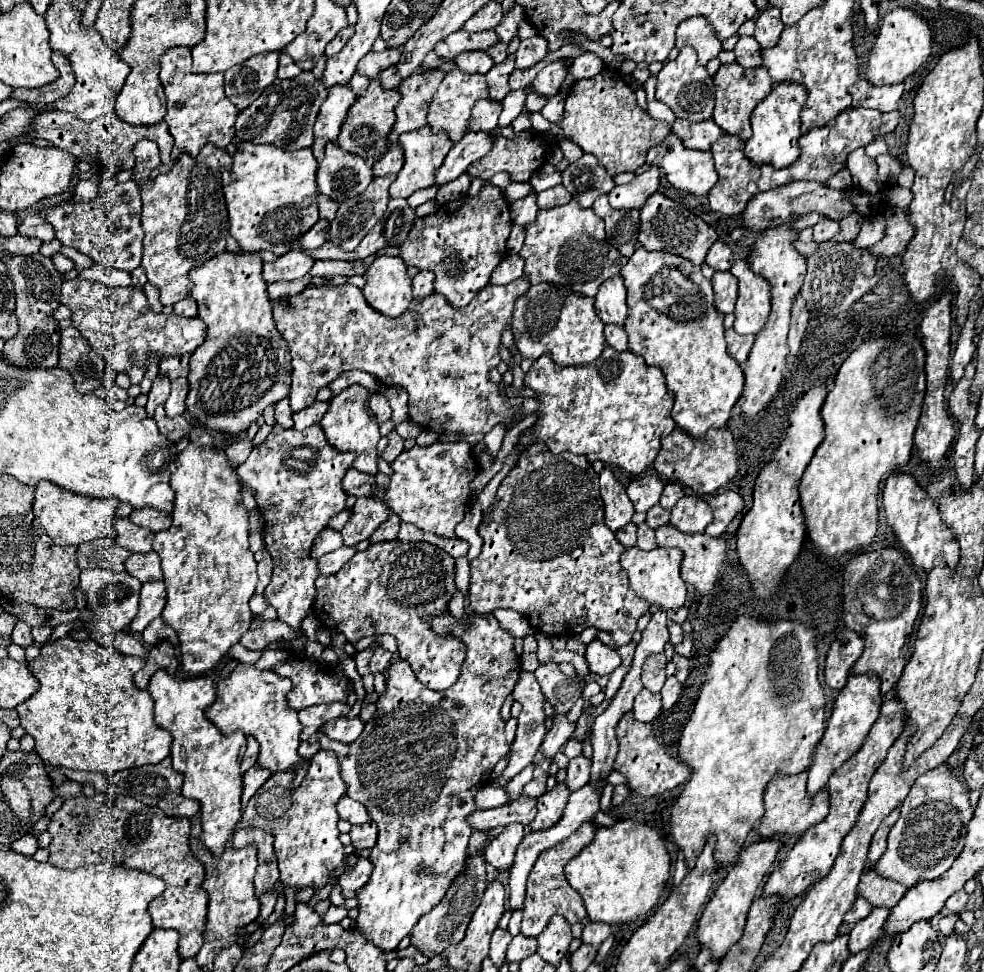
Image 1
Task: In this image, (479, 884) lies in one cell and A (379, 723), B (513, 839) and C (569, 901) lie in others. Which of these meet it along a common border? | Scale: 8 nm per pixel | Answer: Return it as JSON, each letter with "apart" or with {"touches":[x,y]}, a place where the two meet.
{"A":{"touches":[431,909]},"B":{"touches":[484,858]},"C":"apart"}

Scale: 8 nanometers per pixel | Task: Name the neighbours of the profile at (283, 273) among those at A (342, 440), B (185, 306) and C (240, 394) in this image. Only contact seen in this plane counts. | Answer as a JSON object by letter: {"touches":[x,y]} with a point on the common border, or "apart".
{"A":"apart","B":"apart","C":{"touches":[262,274]}}

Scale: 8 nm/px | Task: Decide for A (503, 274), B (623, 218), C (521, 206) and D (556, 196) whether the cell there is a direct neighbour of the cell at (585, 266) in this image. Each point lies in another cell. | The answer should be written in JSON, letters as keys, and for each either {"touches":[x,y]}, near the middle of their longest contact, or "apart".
{"A":{"touches":[523,263]},"B":{"touches":[606,236]},"C":{"touches":[534,220]},"D":{"touches":[556,205]}}

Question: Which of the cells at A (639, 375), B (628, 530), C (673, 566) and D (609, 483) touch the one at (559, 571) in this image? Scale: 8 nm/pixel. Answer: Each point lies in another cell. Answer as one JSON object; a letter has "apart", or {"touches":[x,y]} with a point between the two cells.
{"A":{"touches":[561,452]},"B":{"touches":[619,541]},"C":{"touches":[628,580]},"D":{"touches":[603,506]}}

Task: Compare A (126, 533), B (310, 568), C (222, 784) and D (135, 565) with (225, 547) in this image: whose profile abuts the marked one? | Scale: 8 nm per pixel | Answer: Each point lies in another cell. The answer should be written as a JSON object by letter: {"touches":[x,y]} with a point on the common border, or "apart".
{"A":{"touches":[151,541]},"B":{"touches":[238,476]},"C":{"touches":[195,676]},"D":{"touches":[159,563]}}

